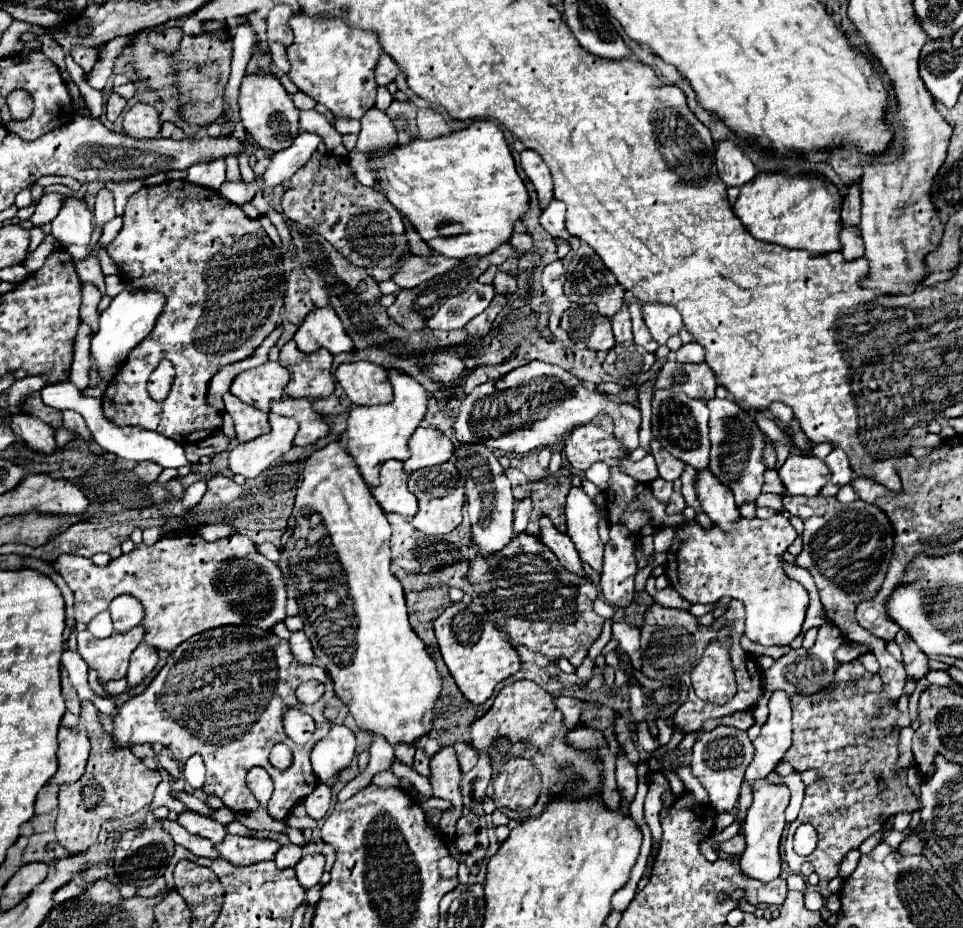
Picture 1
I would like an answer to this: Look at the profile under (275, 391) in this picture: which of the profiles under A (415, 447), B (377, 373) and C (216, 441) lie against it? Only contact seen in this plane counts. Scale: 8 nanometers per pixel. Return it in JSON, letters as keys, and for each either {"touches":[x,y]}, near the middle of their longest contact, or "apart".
{"A":"apart","B":"apart","C":"apart"}

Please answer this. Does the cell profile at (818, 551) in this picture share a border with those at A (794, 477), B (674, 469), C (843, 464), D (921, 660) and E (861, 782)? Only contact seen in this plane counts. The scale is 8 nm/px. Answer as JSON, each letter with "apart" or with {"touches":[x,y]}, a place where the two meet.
{"A":{"touches":[801,495]},"B":"apart","C":{"touches":[826,496]},"D":{"touches":[904,668]},"E":{"touches":[882,683]}}

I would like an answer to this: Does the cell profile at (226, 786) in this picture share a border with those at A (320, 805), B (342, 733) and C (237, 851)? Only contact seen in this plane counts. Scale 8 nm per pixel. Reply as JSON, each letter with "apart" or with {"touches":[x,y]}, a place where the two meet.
{"A":{"touches":[311,791]},"B":{"touches":[315,774]},"C":"apart"}

